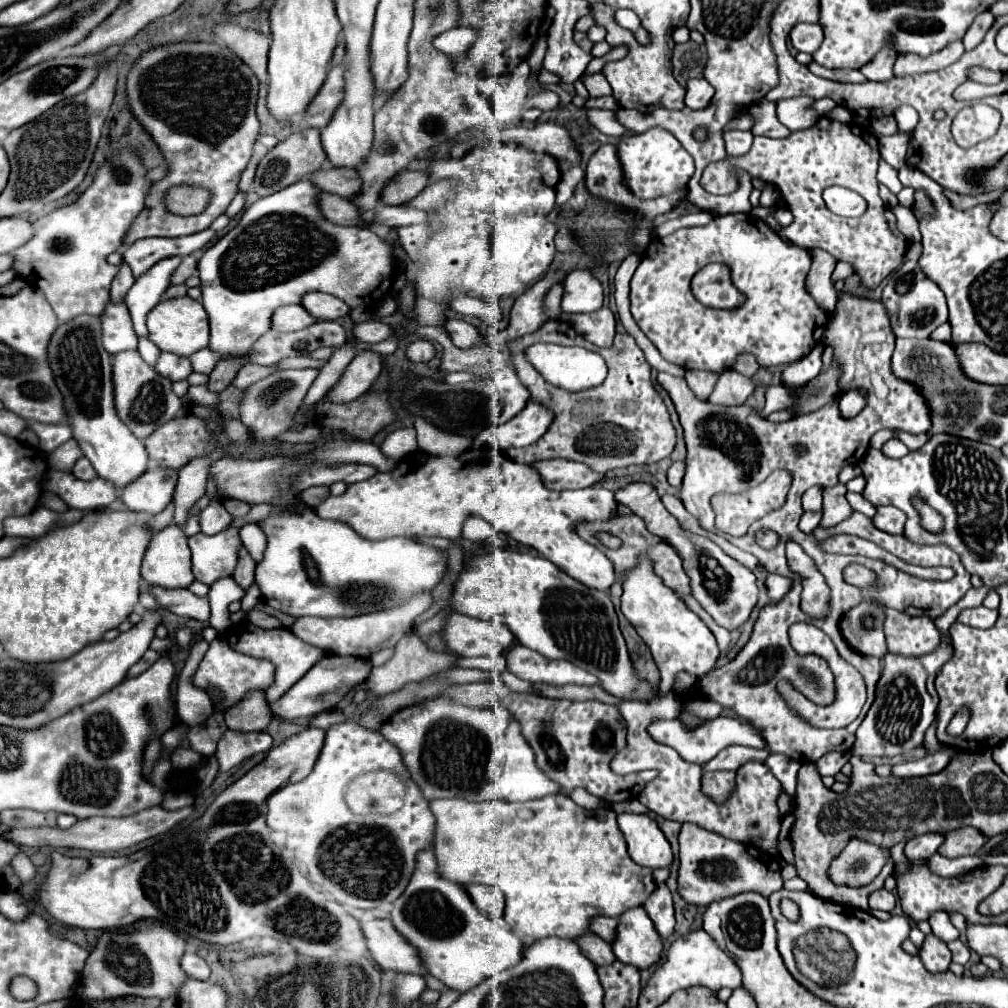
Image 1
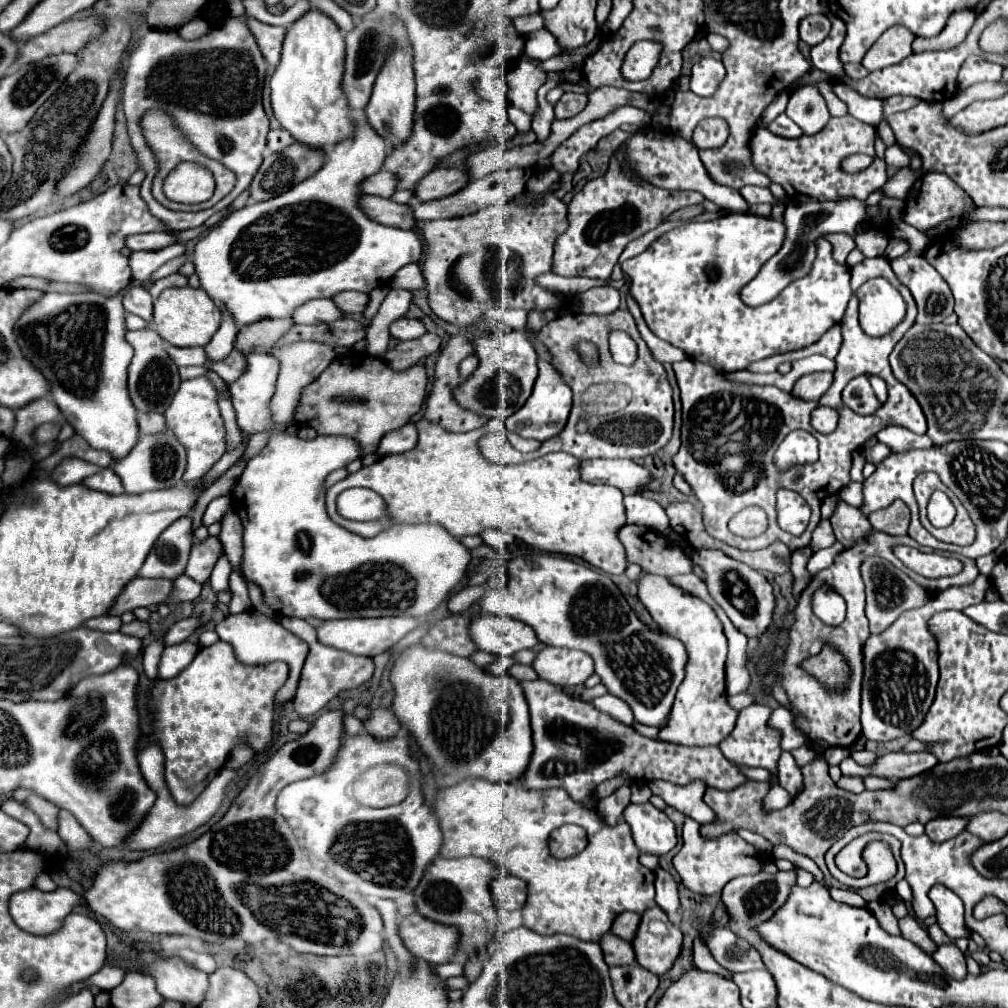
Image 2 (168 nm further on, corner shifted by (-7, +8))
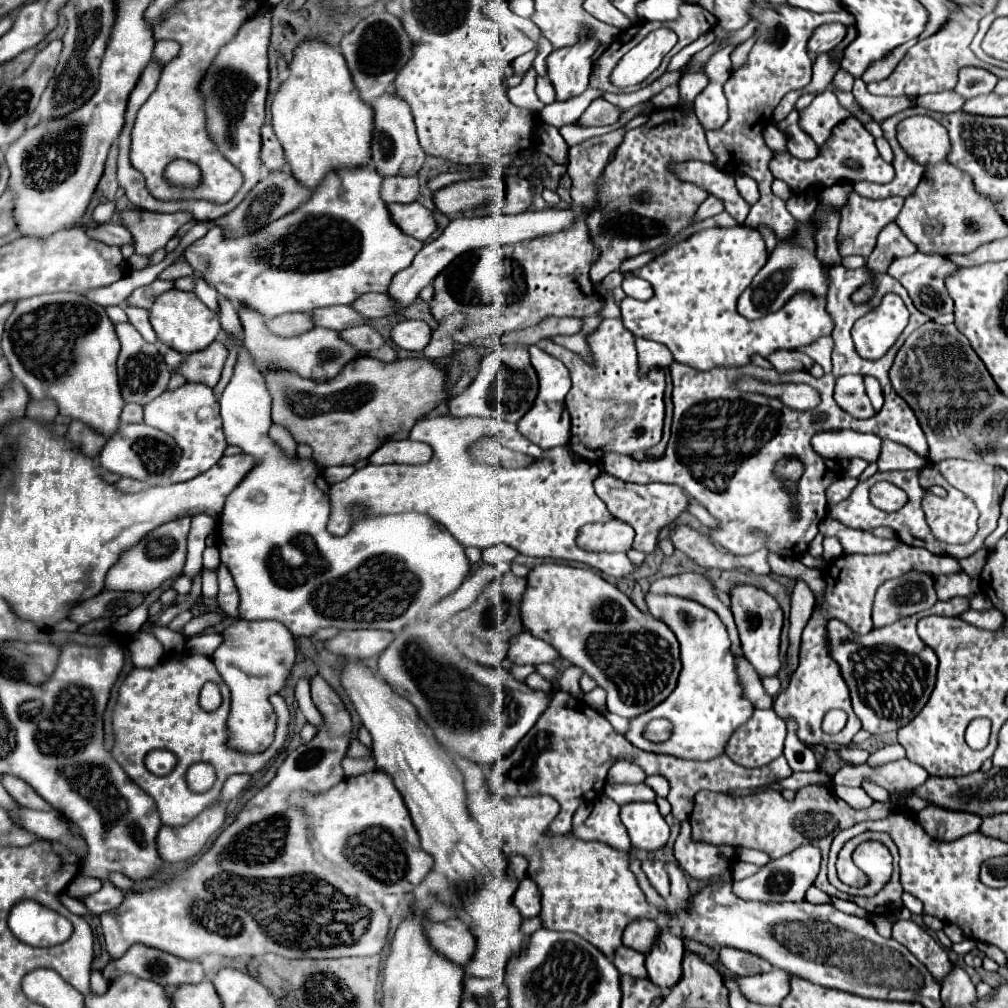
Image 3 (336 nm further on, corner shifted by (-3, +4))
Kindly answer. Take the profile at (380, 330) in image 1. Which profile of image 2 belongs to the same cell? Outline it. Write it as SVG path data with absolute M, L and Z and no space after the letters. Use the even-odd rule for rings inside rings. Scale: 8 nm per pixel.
M402 317L402 319L396 319L392 325L390 325L390 335L396 337L398 341L408 341L408 339L416 339L420 335L424 335L426 329L424 325L418 321L418 319L408 319L408 317Z

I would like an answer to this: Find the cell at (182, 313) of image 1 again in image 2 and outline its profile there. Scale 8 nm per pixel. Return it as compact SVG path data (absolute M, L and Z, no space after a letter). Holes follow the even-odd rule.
M192 287L166 289L154 301L154 329L164 341L176 347L204 347L218 331L220 321L222 313L214 305L214 301L206 295L204 289L192 289Z

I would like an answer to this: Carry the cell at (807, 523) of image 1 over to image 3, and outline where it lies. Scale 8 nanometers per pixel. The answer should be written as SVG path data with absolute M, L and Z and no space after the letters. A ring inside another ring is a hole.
M828 537L824 539L824 559L830 563L842 555L842 545L838 537Z

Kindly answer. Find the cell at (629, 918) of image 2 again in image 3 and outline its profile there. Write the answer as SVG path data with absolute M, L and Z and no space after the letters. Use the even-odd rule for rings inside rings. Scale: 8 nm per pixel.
M640 919L640 921L626 927L624 945L630 949L636 949L640 953L648 953L656 943L658 931L660 931L660 925L656 921Z

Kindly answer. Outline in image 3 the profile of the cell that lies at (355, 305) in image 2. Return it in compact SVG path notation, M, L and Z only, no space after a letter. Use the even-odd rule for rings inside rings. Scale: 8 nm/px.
M372 293L372 295L362 295L354 305L356 311L360 311L364 317L374 319L374 317L386 317L394 311L394 301L386 293Z

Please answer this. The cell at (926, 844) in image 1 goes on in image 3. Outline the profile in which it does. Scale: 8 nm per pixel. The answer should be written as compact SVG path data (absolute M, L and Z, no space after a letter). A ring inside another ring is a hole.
M926 807L918 813L922 827L940 841L954 841L974 833L982 825L982 817L966 811L950 811L944 807Z

